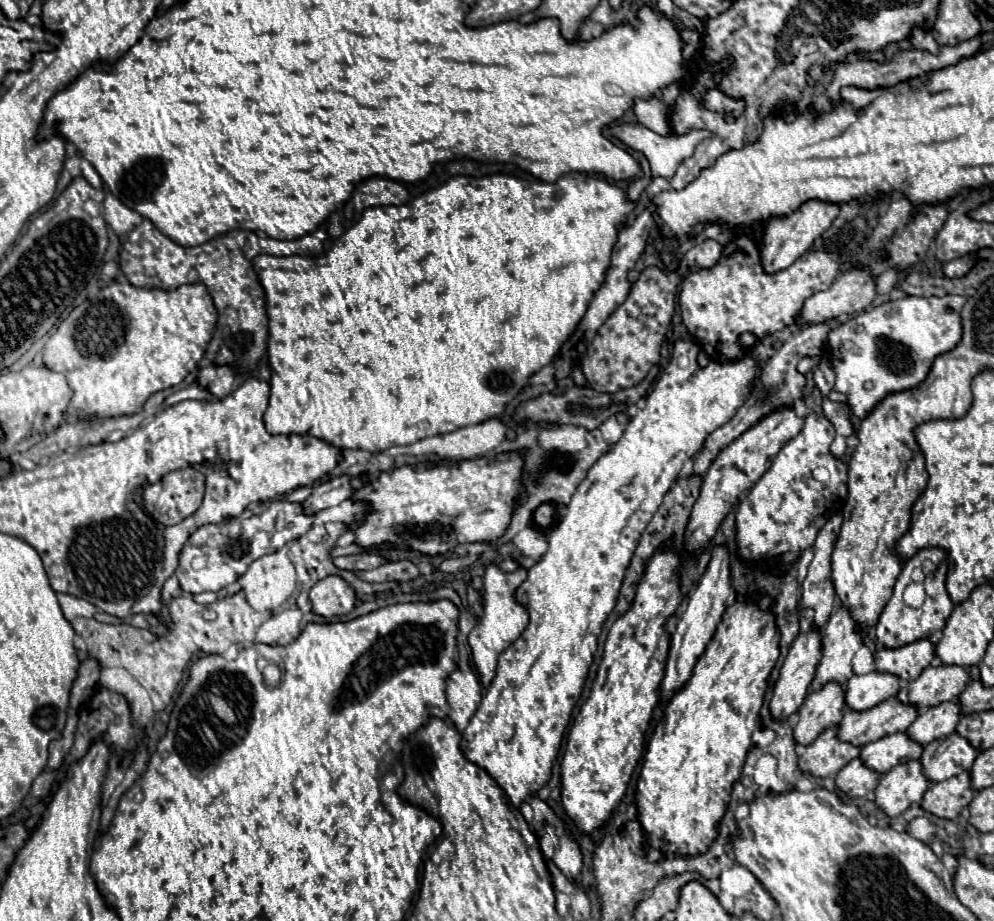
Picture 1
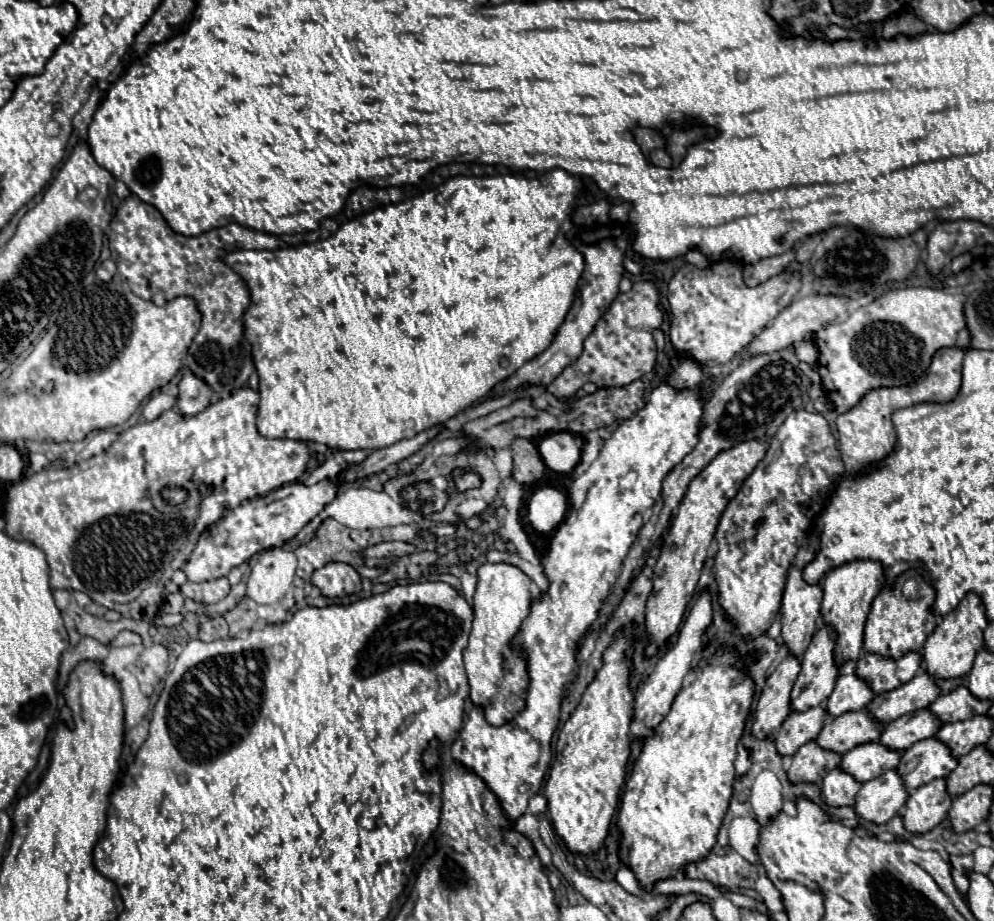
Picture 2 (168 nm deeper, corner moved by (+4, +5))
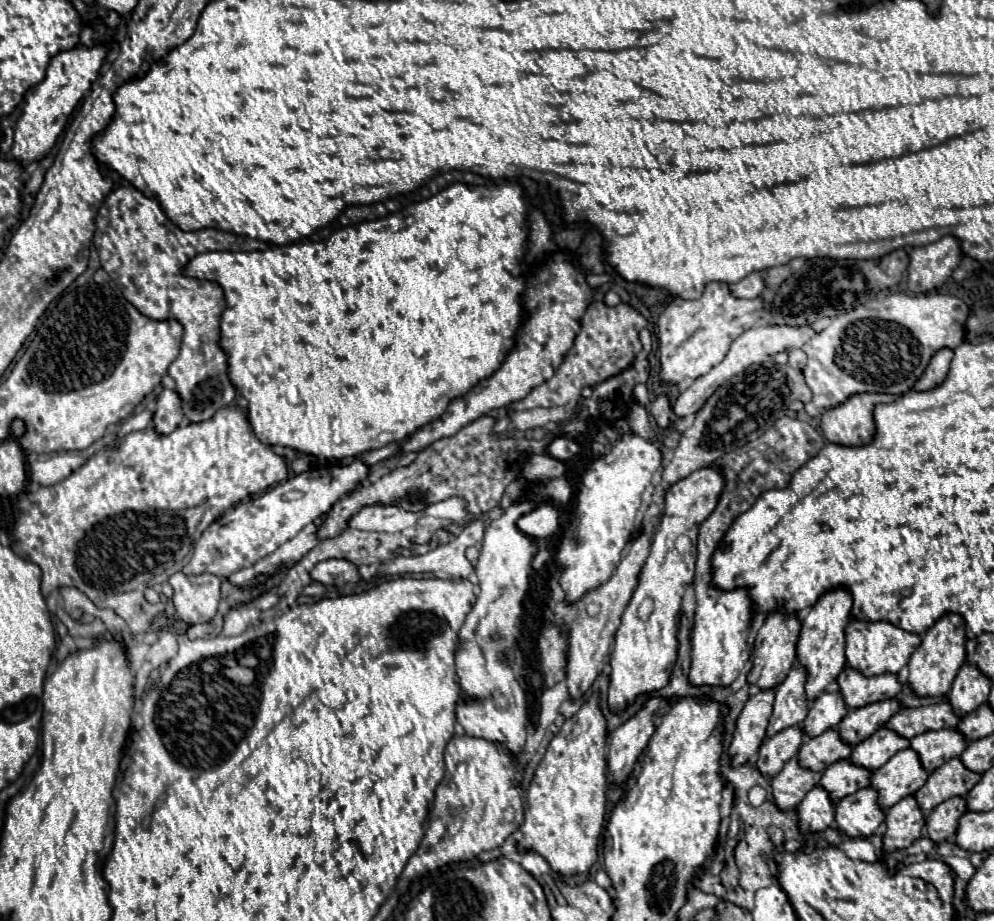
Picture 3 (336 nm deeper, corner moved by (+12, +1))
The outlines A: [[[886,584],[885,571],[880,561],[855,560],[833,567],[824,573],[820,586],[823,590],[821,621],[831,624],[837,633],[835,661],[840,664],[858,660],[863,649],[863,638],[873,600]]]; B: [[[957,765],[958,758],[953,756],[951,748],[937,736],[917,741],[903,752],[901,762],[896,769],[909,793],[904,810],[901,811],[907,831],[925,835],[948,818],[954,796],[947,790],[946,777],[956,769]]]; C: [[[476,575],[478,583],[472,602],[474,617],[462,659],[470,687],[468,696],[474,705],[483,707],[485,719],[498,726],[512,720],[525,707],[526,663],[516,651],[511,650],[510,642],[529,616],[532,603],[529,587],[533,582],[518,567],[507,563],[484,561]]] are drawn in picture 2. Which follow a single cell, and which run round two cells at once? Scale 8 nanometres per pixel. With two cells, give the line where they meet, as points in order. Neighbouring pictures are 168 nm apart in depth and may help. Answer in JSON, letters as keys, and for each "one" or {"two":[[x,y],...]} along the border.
{"A":"one","B":{"two":[[945,778],[934,778],[925,784],[908,790]]},"C":"one"}

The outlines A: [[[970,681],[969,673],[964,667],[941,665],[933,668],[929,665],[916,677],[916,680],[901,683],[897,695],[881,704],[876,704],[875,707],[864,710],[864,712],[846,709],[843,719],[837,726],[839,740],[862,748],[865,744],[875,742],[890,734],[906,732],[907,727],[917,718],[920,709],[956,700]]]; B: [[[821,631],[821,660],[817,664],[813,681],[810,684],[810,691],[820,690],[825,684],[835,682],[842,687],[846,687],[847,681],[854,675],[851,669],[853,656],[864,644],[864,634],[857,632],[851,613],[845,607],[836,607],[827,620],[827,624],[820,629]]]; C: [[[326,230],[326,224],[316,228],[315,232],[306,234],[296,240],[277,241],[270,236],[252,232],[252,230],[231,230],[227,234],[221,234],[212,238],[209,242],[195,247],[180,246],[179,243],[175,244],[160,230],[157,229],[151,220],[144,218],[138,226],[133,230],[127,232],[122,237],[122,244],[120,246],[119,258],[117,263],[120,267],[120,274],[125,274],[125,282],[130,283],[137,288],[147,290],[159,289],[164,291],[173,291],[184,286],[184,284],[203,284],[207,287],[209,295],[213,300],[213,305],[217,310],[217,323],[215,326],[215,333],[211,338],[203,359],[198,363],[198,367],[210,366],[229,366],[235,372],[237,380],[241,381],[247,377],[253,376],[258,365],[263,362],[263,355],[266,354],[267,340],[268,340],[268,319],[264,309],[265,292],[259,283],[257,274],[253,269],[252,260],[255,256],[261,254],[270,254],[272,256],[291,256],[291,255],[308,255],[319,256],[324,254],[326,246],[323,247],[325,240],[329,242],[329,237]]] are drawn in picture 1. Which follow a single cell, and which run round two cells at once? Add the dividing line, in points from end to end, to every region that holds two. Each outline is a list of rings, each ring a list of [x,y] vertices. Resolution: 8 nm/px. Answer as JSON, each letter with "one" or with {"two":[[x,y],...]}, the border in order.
{"A":{"two":[[894,698],[905,704],[914,704],[919,709]]},"B":"one","C":"one"}

